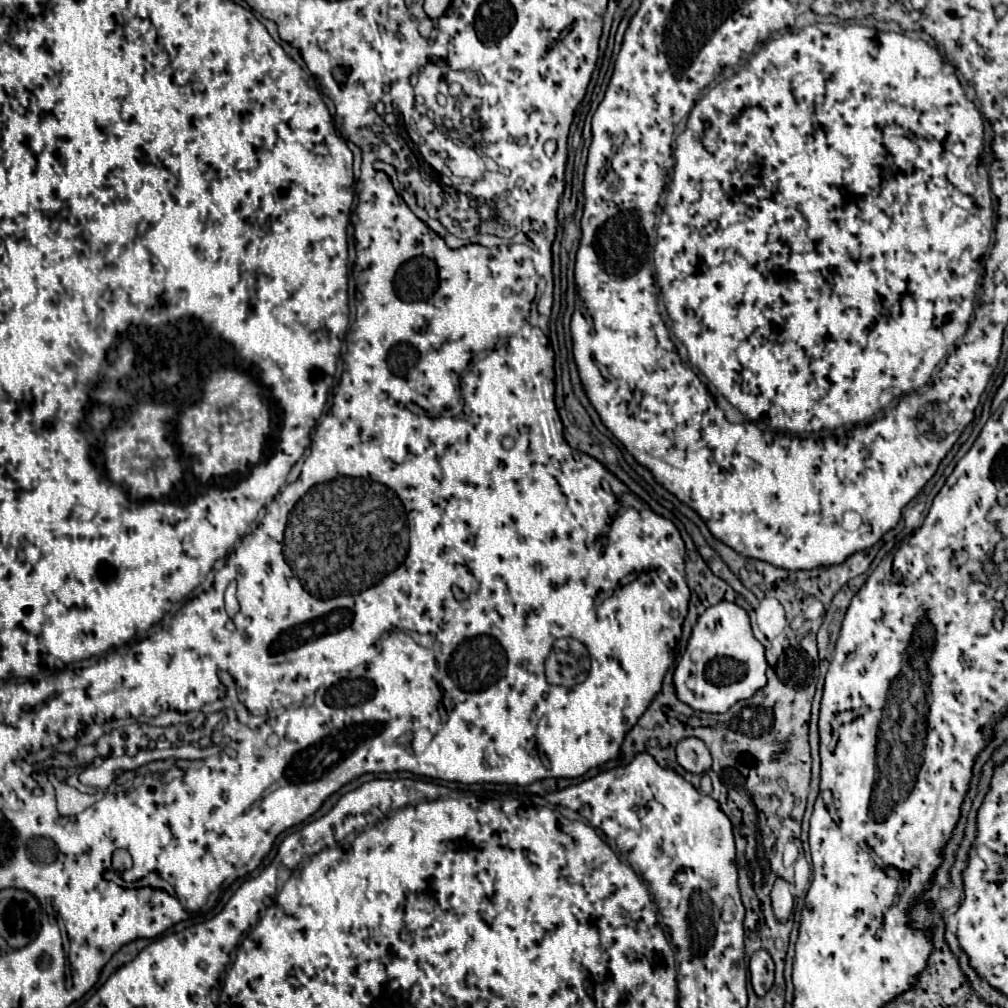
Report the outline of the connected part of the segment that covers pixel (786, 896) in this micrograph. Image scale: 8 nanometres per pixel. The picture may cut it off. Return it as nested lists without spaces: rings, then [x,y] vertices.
[[[776,879],[774,887],[772,887],[772,893],[770,893],[770,899],[772,899],[772,909],[774,909],[776,919],[786,921],[792,913],[794,897],[792,897],[790,885],[784,879]]]

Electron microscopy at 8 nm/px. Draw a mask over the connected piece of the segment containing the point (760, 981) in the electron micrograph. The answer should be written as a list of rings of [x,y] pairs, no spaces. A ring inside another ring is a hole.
[[[756,951],[750,959],[750,981],[758,997],[766,995],[766,991],[774,983],[774,961],[766,951]]]

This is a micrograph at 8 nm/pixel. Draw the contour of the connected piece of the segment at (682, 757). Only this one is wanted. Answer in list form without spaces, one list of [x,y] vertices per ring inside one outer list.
[[[698,737],[682,739],[676,747],[676,755],[678,755],[678,763],[690,773],[700,773],[702,775],[712,765],[710,751],[704,745],[704,741],[700,741]]]

